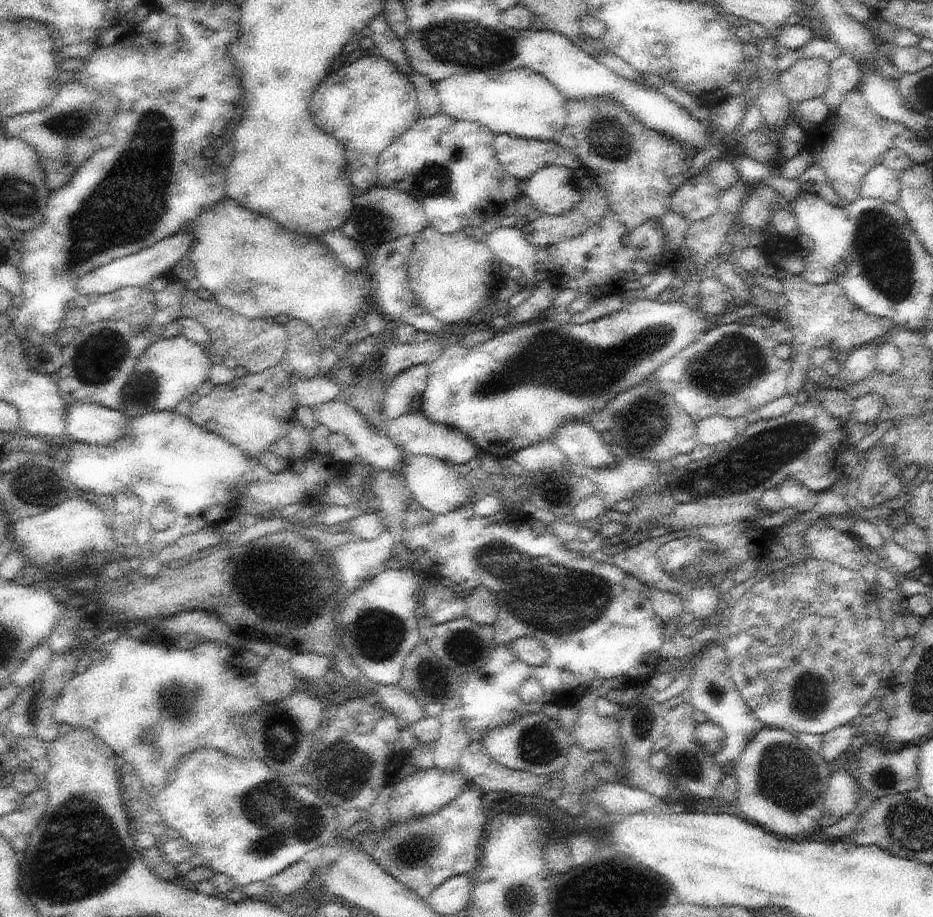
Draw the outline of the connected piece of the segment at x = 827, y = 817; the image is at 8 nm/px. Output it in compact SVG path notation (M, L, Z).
M845 767L833 772L825 794L820 828L826 830L828 826L846 818L856 808L859 794L856 781Z

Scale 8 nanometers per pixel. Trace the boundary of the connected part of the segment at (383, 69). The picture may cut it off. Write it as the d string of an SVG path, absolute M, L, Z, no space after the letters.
M367 55L338 71L332 69L314 96L310 106L316 126L344 145L347 173L356 192L376 185L380 155L420 118L415 86L382 55Z

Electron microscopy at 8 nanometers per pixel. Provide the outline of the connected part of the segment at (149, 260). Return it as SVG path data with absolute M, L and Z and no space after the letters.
M179 231L174 236L162 239L160 242L153 244L151 247L142 249L136 254L126 255L100 268L88 271L76 281L76 290L78 294L86 294L96 298L105 294L110 294L122 287L145 287L155 278L171 274L174 265L178 264L184 256L189 256L192 241L193 234L190 231Z

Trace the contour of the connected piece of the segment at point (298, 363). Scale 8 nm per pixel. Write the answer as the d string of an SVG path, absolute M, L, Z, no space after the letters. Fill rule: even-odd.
M291 318L285 324L285 329L287 332L285 359L292 370L307 379L318 375L325 348L322 348L314 329L307 322L295 318Z

